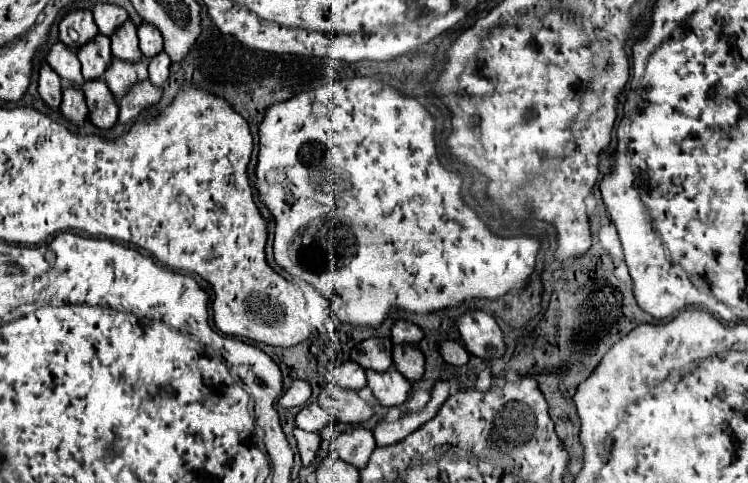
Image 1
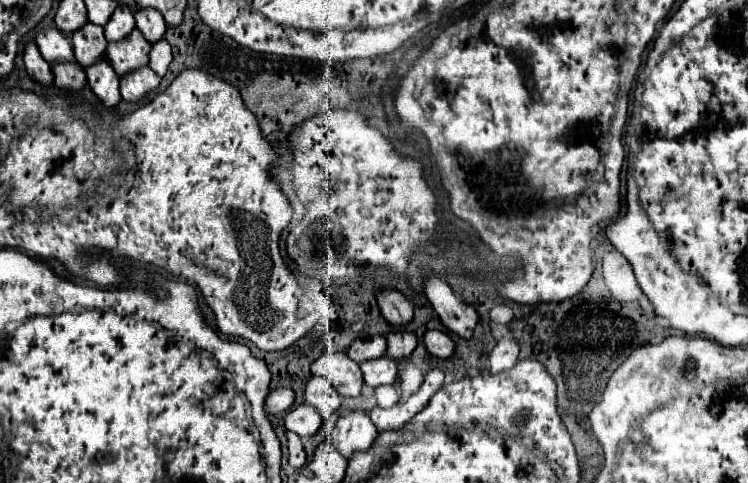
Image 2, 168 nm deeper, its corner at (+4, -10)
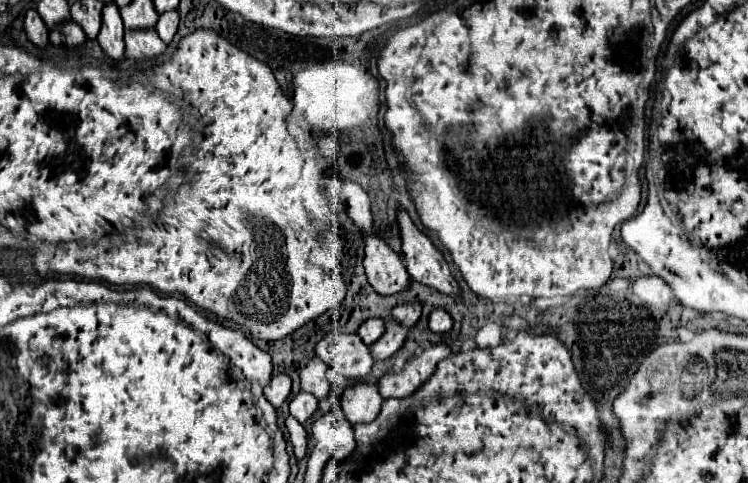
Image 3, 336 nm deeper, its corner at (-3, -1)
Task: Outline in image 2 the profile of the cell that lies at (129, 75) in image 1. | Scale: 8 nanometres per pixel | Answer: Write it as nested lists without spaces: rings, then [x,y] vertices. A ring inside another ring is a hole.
[[[135,28],[127,38],[123,38],[123,42],[109,42],[107,56],[115,66],[115,72],[123,76],[129,70],[145,66],[149,62],[147,58],[149,50],[151,50],[151,44]]]

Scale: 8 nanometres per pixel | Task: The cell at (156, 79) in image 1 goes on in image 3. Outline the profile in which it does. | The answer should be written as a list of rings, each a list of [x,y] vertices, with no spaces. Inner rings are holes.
[[[178,11],[174,13],[164,13],[160,17],[160,21],[156,23],[156,33],[160,35],[160,39],[168,45],[172,41],[172,37],[176,35],[176,29],[178,29]]]

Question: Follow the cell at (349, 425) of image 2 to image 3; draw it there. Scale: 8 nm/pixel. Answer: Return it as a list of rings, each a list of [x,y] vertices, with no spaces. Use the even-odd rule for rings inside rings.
[[[366,383],[348,387],[340,399],[344,415],[352,427],[360,423],[372,423],[378,417],[382,403],[384,401],[378,393],[378,387]]]

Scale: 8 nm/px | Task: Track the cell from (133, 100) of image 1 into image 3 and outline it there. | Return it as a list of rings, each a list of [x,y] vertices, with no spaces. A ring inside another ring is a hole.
[[[150,29],[150,31],[126,31],[126,57],[132,61],[146,61],[156,59],[166,51],[166,45],[162,39]]]

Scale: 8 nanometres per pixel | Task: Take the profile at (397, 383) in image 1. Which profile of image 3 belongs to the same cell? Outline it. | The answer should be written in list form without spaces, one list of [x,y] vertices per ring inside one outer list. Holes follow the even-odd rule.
[[[394,319],[386,321],[386,333],[370,345],[370,355],[374,361],[384,361],[390,359],[406,341],[406,329],[402,329]]]

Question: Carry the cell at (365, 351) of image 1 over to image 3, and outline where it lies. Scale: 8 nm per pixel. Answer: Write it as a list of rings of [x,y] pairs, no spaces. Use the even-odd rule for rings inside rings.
[[[368,319],[362,323],[362,327],[358,329],[358,335],[362,337],[362,341],[370,347],[374,341],[378,341],[382,335],[386,333],[386,327],[384,327],[384,321],[382,319]]]

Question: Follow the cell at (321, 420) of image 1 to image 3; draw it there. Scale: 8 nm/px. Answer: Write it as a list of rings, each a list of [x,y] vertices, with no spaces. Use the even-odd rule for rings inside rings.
[[[300,391],[292,401],[290,401],[290,415],[298,421],[298,423],[306,423],[318,409],[318,401],[310,395]]]

